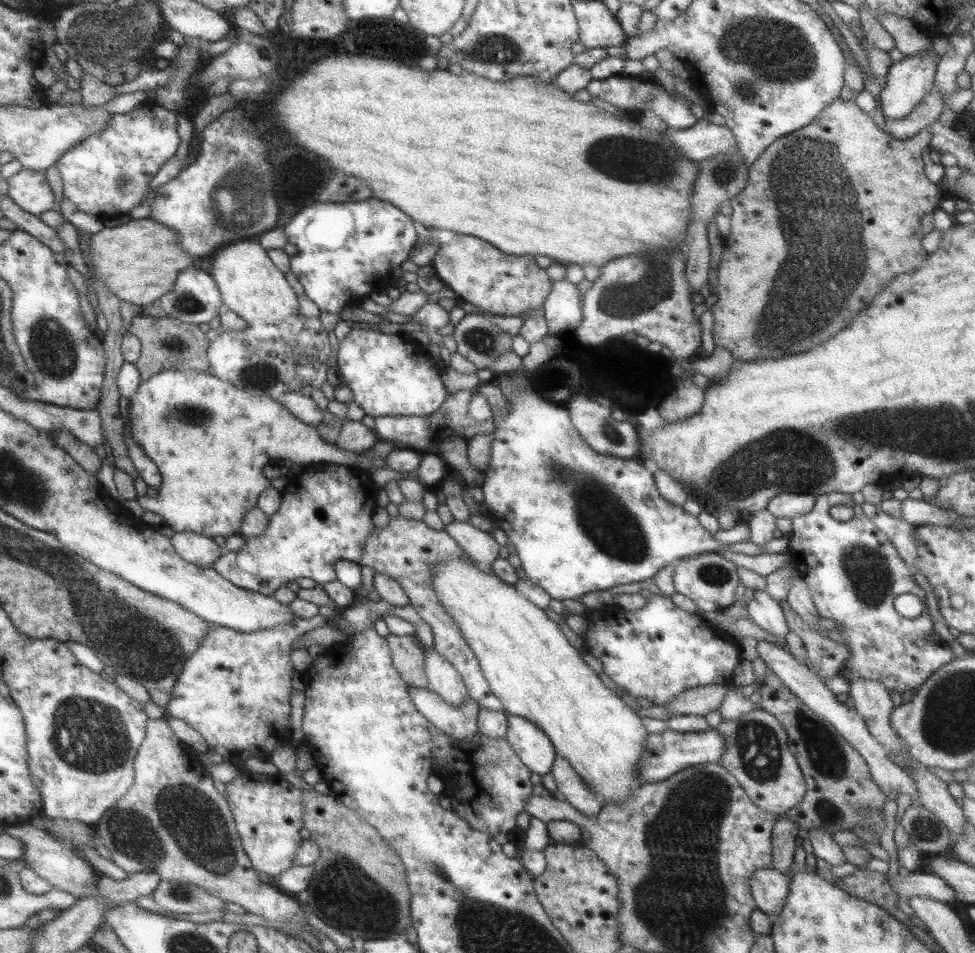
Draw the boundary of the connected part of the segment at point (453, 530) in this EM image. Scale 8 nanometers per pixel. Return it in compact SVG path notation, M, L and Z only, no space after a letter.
M454 520L445 526L444 532L449 534L452 541L477 565L490 564L497 558L499 544L490 533L481 532L470 523Z

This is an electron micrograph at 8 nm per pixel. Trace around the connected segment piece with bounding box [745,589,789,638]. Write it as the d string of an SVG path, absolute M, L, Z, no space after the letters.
M755 590L753 598L745 603L753 624L759 625L761 629L777 638L784 637L789 632L780 604L763 590Z

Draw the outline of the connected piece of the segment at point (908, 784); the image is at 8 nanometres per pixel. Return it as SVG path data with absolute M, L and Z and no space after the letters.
M759 640L756 642L756 651L759 658L770 668L773 676L779 678L787 688L795 695L805 706L811 709L817 716L821 716L833 726L840 736L857 752L859 756L865 760L868 766L871 780L877 784L879 790L888 797L895 798L898 794L908 794L915 800L917 798L917 790L913 786L913 780L909 778L909 774L902 768L894 764L888 758L885 748L881 747L870 736L865 722L861 720L854 709L847 707L844 703L840 703L835 699L835 695L829 691L821 680L813 671L807 669L805 664L797 662L786 649L769 643L769 641Z

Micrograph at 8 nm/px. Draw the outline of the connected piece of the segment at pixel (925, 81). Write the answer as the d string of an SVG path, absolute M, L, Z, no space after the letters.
M928 44L930 52L919 55L905 55L900 63L889 63L885 84L881 85L879 92L880 108L884 120L889 118L904 118L913 106L917 105L933 88L934 74L937 60L932 54L936 54L932 44Z

